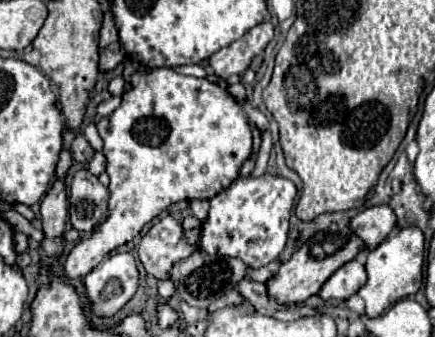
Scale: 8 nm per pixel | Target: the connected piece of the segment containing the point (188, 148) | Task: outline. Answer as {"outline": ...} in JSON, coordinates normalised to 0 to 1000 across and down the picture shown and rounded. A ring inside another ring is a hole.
{"outline":[[[285,178],[285,214],[303,214],[290,231],[303,261],[280,279],[276,315],[221,368],[225,398],[239,415],[239,463],[248,475],[244,510],[253,522],[253,635],[221,671],[207,706],[179,718],[152,760],[147,819],[156,831],[198,819],[253,742],[299,718],[391,605],[414,593],[492,588],[501,570],[510,570],[510,558],[524,558],[547,528],[552,493],[579,457],[575,356],[556,309],[510,255],[474,231],[409,220],[395,202],[340,202],[303,178]]]}

